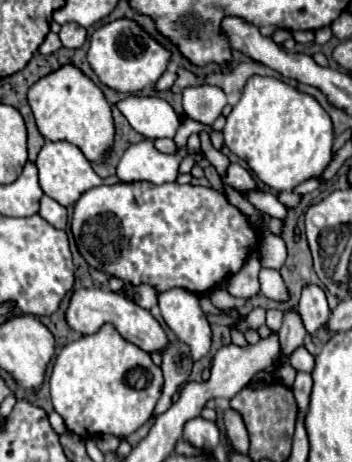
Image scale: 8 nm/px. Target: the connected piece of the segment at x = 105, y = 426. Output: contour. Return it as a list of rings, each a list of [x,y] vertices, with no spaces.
[[[104,324],[96,334],[82,336],[80,340],[62,348],[50,376],[50,394],[54,410],[64,418],[64,424],[70,432],[78,434],[80,438],[112,434],[124,440],[152,416],[154,406],[162,394],[162,370],[152,362],[148,352],[124,340],[112,324]]]

